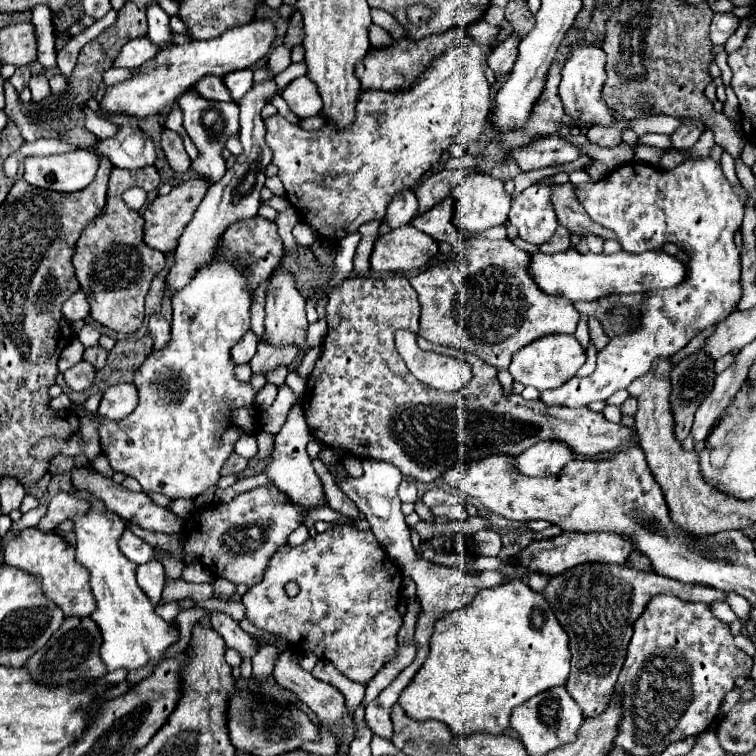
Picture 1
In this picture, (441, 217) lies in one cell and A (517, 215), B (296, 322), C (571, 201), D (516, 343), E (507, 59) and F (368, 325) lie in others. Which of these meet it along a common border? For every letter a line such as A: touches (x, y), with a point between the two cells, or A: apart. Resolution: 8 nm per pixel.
A: apart
B: apart
C: apart
D: touches (464, 248)
E: apart
F: apart

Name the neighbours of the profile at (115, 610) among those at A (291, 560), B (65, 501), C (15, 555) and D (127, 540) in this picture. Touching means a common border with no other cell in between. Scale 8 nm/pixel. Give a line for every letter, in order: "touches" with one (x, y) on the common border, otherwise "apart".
A: apart
B: touches (80, 500)
C: touches (88, 581)
D: touches (123, 553)

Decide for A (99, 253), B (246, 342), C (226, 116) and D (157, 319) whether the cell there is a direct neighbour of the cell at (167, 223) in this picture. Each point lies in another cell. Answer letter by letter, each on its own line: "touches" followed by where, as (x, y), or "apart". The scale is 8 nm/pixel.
A: touches (145, 242)
B: apart
C: touches (205, 179)
D: apart

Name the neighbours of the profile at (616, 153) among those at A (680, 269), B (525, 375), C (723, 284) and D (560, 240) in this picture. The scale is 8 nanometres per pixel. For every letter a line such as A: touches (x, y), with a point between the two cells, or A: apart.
A: apart
B: apart
C: touches (621, 165)
D: apart

